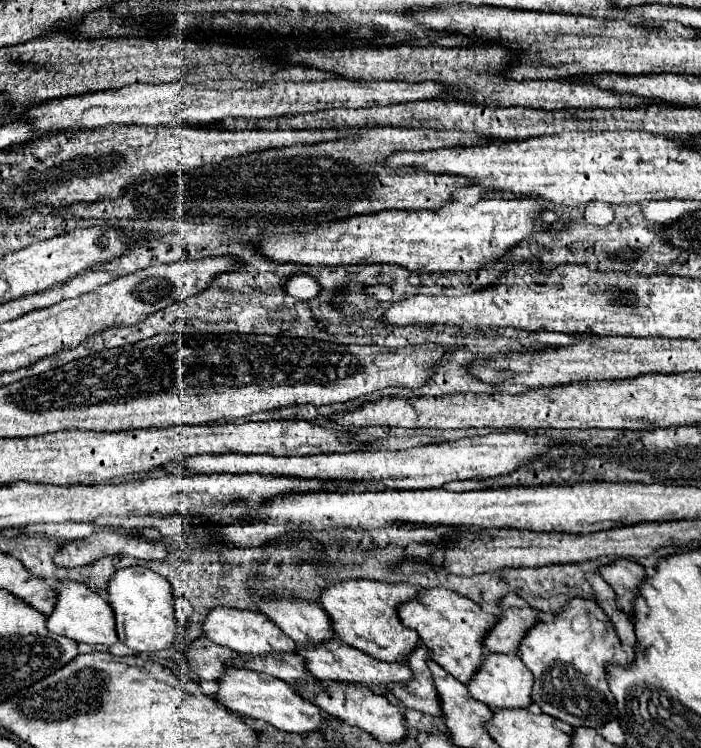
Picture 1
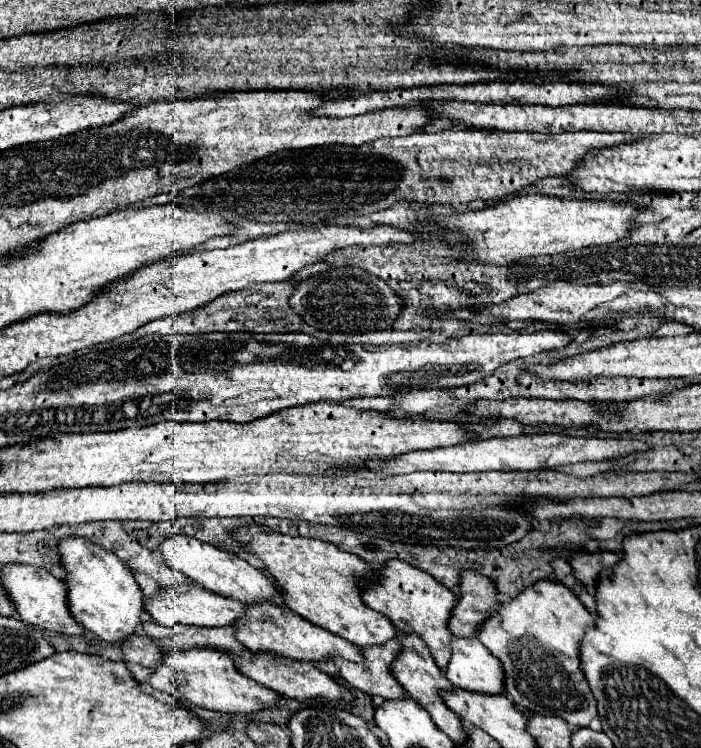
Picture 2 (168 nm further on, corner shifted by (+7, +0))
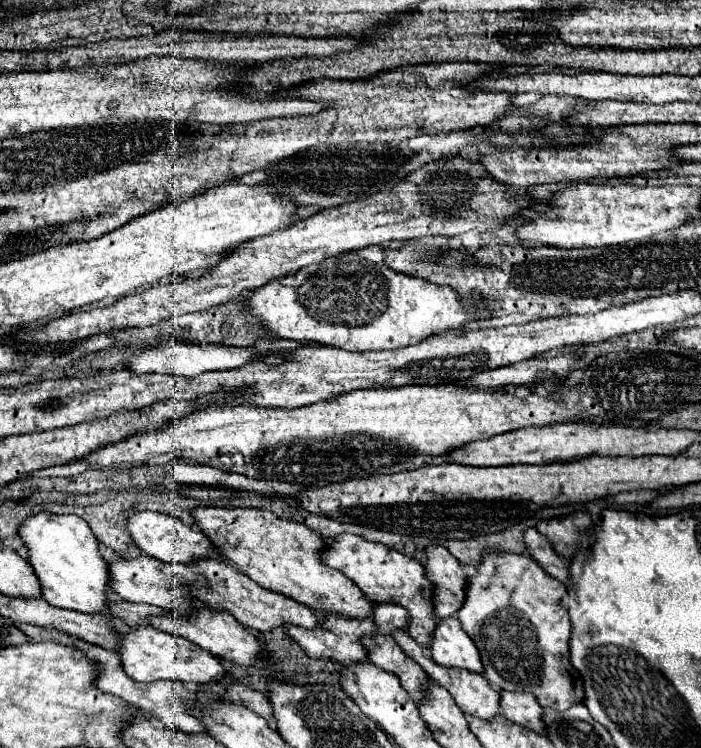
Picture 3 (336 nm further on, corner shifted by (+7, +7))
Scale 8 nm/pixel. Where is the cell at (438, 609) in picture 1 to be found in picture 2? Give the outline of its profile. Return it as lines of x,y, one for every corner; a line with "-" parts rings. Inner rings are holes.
389,560
385,566
381,566
375,572
375,576
377,578
373,582
365,582
361,586
361,600
371,610
387,616
399,632
419,634
427,642
437,666
441,670
445,670
449,664
449,658
451,658
453,634
449,632
447,622
449,622
449,614
457,602
455,592
445,588
431,574
427,574
403,560

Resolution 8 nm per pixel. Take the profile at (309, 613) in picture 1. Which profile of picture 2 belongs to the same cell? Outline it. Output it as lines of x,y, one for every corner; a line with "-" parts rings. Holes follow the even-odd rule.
185,534
169,536
167,540
163,540
159,544
159,548
161,548
161,556
163,556
165,564
171,570
181,572
183,576
187,576
193,582
197,582
199,586
203,586
205,590
211,590
211,592
221,594
221,596
237,598
245,606
251,604
251,602
275,602
275,604
281,604
279,590
277,590
277,584
273,582
273,578
269,578
261,570
253,568
247,560
239,558
237,554
219,550
219,548
207,544
207,542
201,542
197,538
185,536

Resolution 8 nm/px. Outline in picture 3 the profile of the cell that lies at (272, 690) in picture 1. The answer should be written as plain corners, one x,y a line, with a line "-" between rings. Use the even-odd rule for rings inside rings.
151,625
137,627
131,635
121,635
123,645
121,645
121,663
125,667
125,673
141,683
153,683
161,679
173,679
181,683
195,683
195,685
205,685
205,683
221,683
229,679
229,671
225,671
223,663
211,655
209,651
197,647
189,639
183,639
181,635
159,631

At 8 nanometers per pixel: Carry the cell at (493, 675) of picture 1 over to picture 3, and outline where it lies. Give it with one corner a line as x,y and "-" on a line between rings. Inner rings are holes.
455,617
439,621
433,633
433,643
429,647
433,653
433,661
443,667
457,667
473,673
485,671
477,645
473,643
473,639
469,639

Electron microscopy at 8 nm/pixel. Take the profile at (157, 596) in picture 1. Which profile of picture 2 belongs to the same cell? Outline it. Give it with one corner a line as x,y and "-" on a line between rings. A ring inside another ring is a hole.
77,536
59,540
57,554
65,572
63,582
67,586
69,612
77,624
85,626
85,630
93,632
97,638
113,644
137,632
141,626
139,614
143,612
143,594
131,570
117,556
99,548
95,542
89,542
89,538

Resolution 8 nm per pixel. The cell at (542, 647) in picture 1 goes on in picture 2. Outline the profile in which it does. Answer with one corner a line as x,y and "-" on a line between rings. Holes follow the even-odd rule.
543,578
523,588
509,602
499,604
497,612
491,612
489,618
481,624
477,638
491,650
495,658
499,658
505,670
505,696
507,698
511,696
515,706
545,716
559,716
569,726
589,726
589,722
597,716
597,708
589,684
579,668
579,642
585,634
585,628
591,626
593,626
593,614
587,612
581,600
561,582
555,582
553,578
551,580

